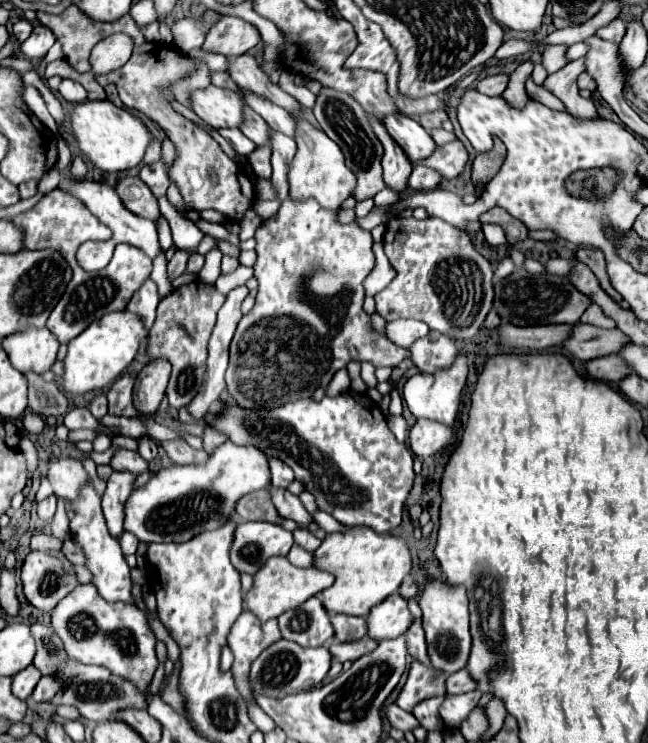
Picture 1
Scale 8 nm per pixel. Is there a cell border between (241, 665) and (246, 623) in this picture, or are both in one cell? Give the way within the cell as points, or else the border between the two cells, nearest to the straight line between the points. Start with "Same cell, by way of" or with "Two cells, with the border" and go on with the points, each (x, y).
Same cell, by way of (236, 642)

